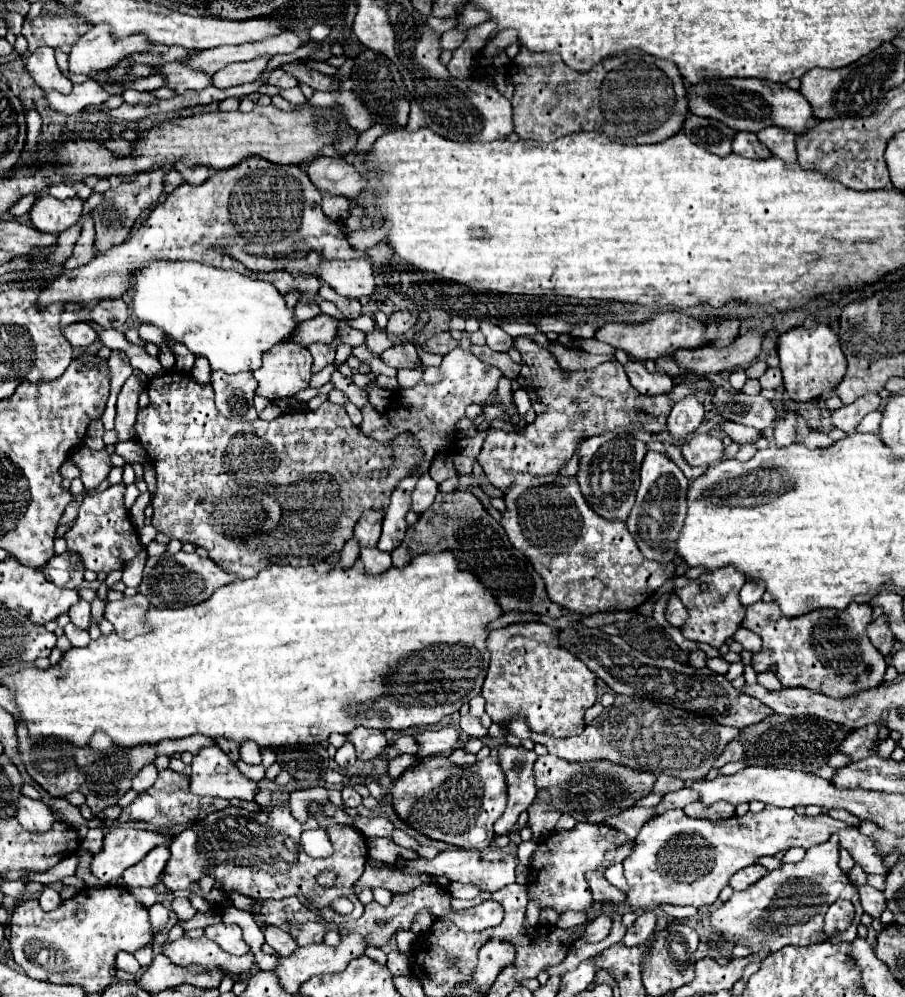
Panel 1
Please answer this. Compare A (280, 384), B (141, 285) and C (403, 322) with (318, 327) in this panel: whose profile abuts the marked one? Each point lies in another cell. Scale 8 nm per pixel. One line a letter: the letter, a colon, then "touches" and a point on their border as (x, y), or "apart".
A: touches (298, 343)
B: touches (295, 331)
C: apart

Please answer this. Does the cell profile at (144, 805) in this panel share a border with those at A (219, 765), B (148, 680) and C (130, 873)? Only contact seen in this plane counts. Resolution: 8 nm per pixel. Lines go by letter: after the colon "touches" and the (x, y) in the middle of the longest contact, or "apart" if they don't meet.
A: touches (214, 796)
B: apart
C: apart

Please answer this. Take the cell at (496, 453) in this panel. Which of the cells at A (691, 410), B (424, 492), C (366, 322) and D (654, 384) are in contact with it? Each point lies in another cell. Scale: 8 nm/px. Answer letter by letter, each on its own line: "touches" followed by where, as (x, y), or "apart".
A: touches (668, 415)
B: apart
C: apart
D: touches (637, 389)

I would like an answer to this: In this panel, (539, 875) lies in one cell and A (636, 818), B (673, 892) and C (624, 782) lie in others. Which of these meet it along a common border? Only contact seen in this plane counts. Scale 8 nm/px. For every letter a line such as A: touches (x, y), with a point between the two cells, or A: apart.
A: touches (620, 830)
B: touches (631, 850)
C: touches (590, 823)

